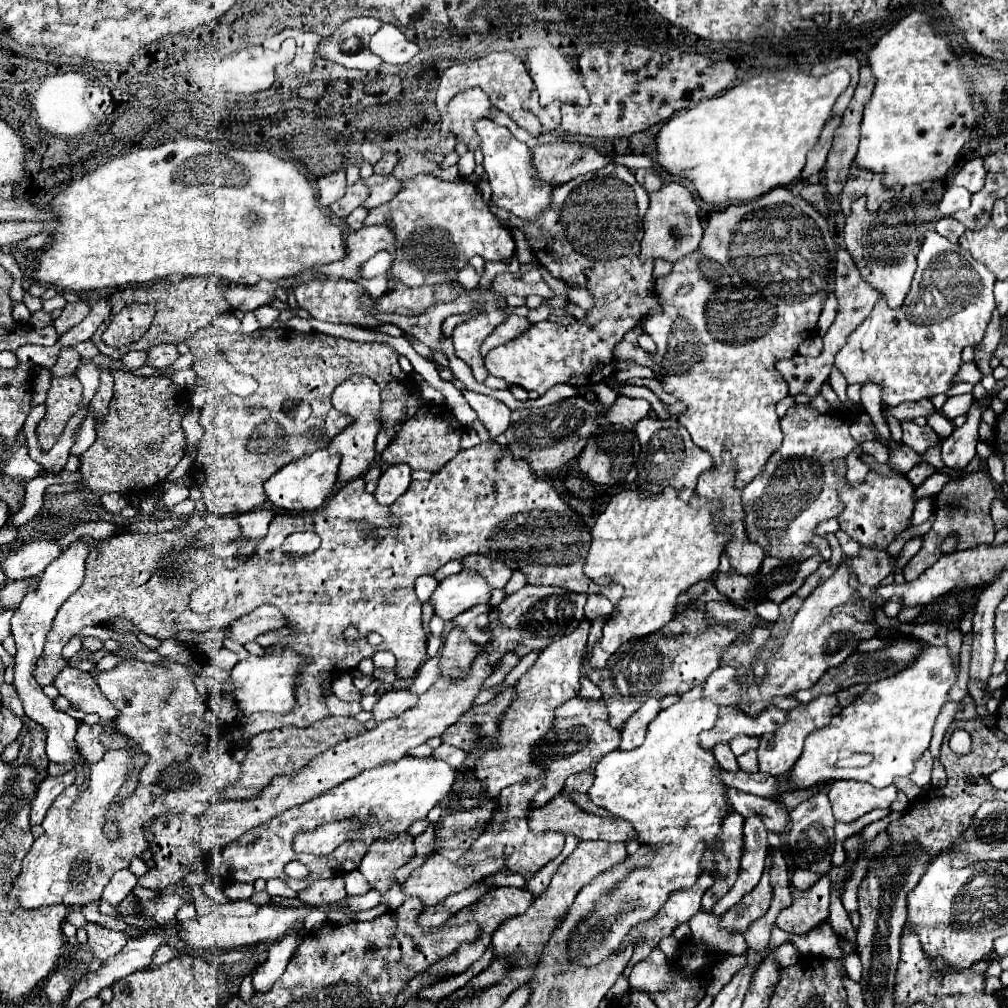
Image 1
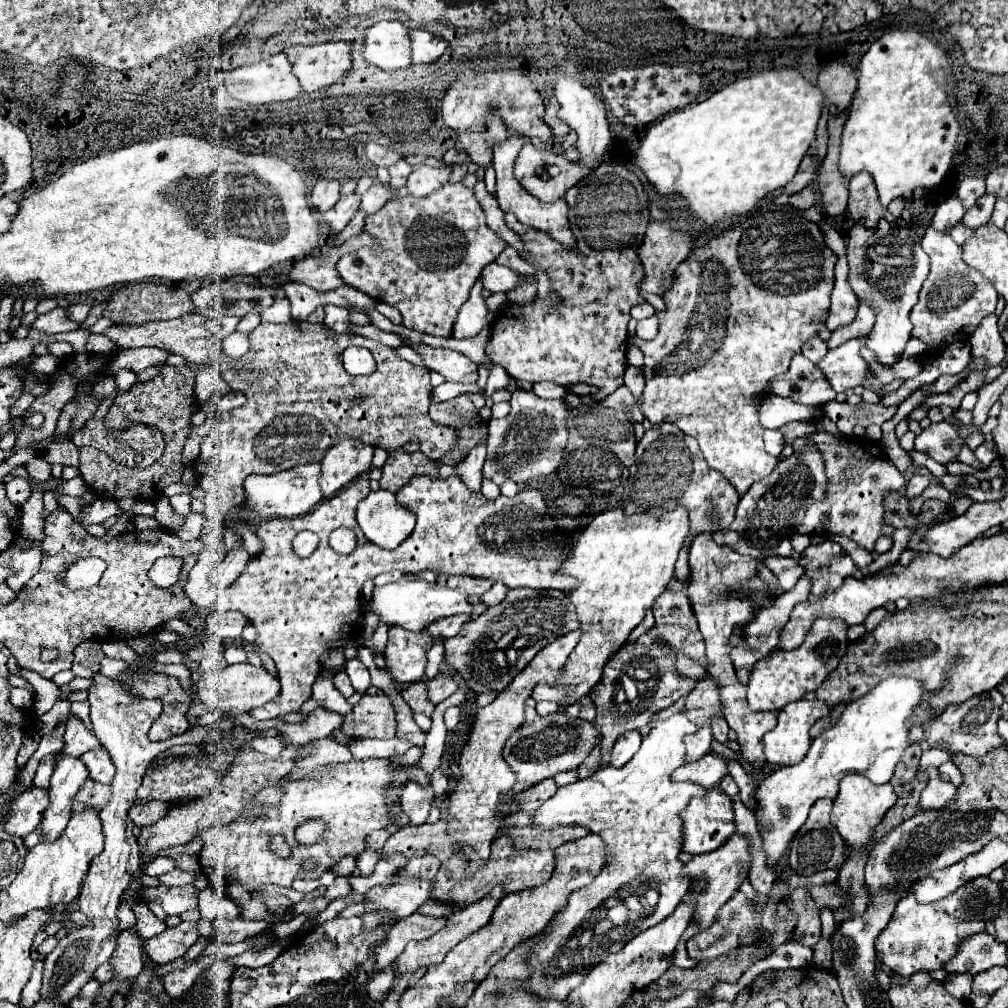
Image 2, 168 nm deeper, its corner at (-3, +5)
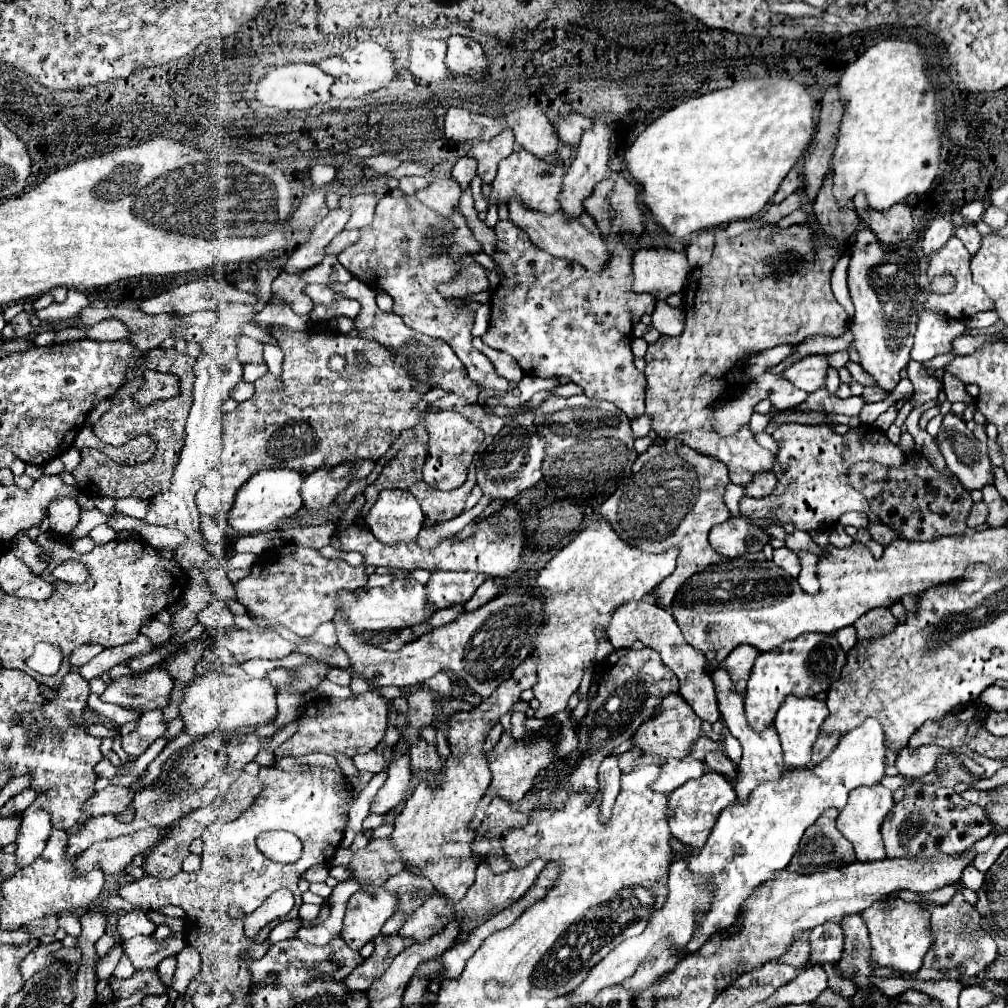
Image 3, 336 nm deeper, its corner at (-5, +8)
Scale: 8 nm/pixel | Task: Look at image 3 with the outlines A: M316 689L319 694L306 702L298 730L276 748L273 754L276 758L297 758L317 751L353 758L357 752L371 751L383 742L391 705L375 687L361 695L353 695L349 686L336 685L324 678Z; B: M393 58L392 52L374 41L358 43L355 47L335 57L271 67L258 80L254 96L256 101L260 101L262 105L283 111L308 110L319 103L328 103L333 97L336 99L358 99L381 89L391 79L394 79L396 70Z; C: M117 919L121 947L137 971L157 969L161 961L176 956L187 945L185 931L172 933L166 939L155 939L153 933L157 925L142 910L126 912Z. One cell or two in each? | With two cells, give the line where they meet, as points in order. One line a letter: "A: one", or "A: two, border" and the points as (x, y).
A: two, border (319, 694), (339, 698), (346, 698), (352, 695)
B: two, border (313, 63), (331, 76), (332, 81), (328, 89), (331, 97)
C: two, border (152, 935), (138, 934), (121, 941)

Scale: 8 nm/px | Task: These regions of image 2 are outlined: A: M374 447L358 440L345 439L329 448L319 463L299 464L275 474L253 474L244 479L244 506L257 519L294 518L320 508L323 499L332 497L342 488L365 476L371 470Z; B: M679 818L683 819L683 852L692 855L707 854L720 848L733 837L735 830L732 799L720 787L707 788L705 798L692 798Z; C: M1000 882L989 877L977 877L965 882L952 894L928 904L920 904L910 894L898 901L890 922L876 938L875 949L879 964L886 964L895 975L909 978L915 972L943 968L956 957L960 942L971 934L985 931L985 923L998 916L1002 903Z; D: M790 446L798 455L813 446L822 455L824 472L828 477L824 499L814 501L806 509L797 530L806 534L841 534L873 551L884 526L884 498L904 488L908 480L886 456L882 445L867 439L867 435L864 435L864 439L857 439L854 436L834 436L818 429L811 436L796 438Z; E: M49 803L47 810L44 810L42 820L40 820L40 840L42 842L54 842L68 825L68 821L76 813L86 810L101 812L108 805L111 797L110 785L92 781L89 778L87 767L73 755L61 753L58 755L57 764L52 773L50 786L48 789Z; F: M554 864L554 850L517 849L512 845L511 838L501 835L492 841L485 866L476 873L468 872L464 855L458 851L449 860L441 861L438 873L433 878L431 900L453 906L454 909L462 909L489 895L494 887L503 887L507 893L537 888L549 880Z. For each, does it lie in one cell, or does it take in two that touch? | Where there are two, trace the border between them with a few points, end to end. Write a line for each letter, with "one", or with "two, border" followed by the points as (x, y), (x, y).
A: two, border (319, 463), (318, 483), (324, 498)
B: one
C: one
D: one
E: two, border (88, 777), (75, 792), (74, 798), (71, 801), (70, 813), (72, 815)
F: one

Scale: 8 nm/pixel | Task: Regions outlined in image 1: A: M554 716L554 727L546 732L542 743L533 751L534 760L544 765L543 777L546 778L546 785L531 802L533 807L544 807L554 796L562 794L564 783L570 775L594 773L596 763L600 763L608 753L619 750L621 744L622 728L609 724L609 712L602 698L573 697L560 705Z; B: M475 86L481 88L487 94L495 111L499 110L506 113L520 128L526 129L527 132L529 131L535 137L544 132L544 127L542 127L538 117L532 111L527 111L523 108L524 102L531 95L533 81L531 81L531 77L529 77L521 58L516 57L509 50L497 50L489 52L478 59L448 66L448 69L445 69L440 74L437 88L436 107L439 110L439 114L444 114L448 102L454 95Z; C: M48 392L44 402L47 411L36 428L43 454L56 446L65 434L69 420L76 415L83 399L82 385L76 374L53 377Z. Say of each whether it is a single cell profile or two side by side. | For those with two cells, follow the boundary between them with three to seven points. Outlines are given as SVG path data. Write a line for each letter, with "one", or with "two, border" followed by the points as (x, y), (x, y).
A: one
B: one
C: one

